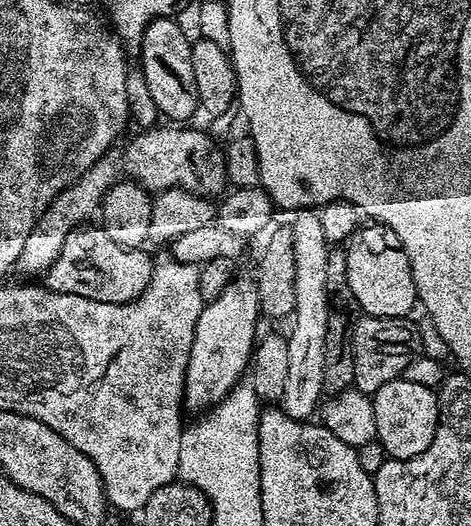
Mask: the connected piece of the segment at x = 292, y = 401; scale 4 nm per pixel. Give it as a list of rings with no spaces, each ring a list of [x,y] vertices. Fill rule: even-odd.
[[[301,208],[292,216],[290,227],[295,257],[295,307],[297,327],[287,338],[290,350],[289,372],[281,394],[281,407],[293,419],[302,421],[314,416],[323,394],[323,370],[326,360],[326,335],[329,328],[329,298],[327,297],[327,257],[330,246],[323,234],[318,212]]]

